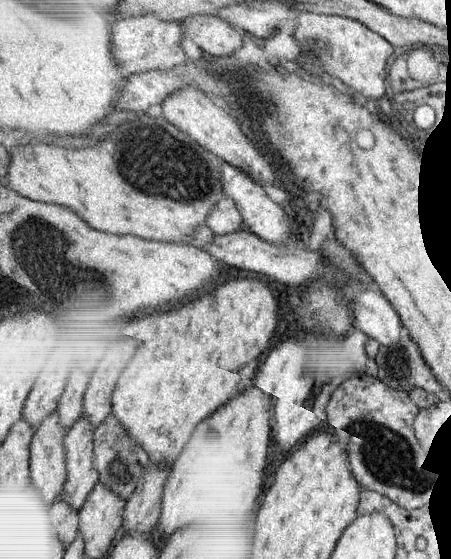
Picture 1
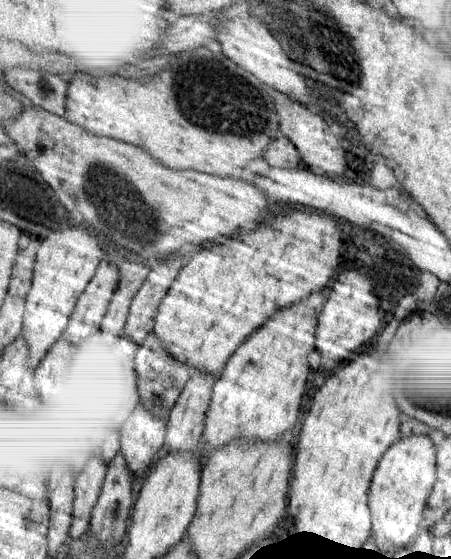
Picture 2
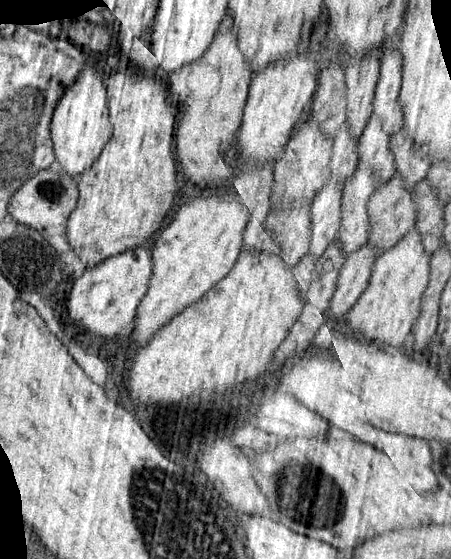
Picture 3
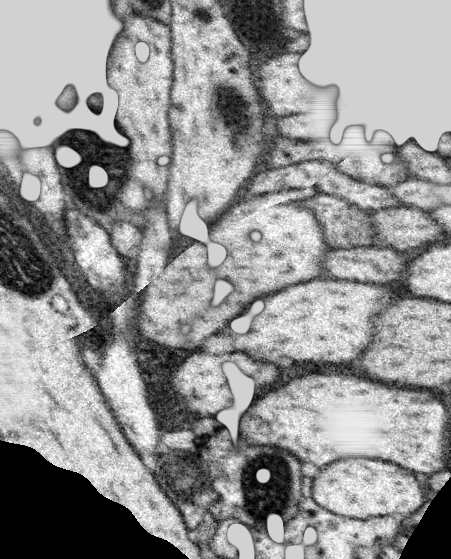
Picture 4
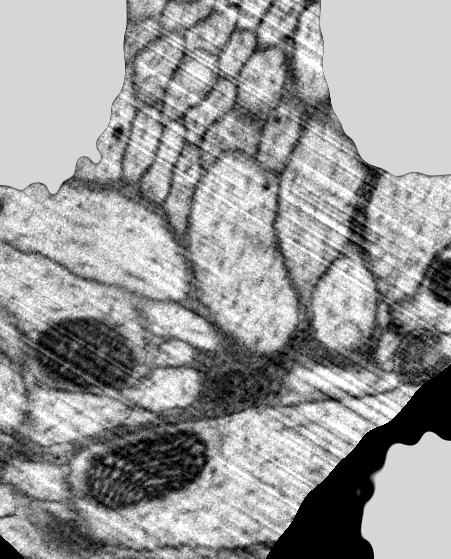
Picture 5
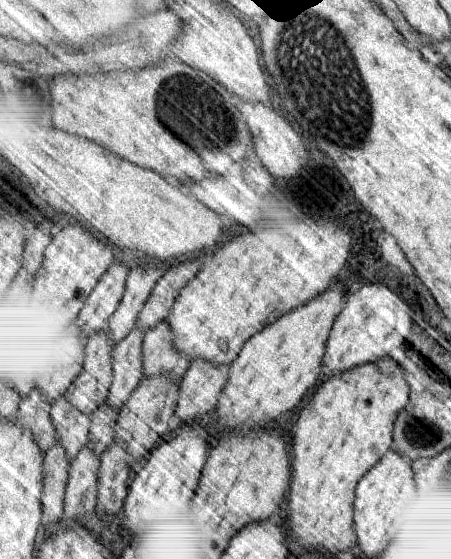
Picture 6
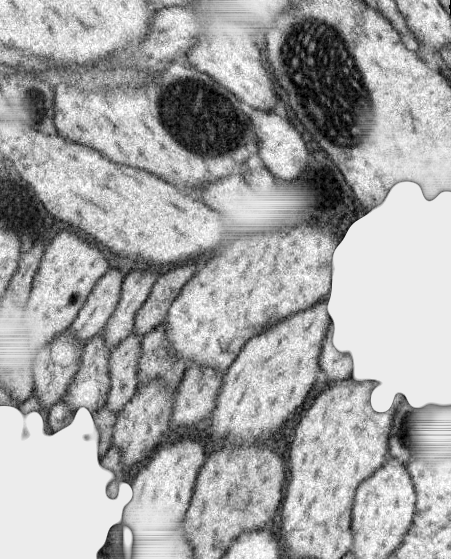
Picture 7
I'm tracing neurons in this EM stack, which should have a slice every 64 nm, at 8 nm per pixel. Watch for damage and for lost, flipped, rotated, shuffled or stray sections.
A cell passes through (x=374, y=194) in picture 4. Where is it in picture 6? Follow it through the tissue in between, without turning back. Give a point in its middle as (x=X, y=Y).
(x=129, y=357)

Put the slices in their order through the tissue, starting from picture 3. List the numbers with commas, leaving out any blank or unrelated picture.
3, 6, 7, 5, 4, 2, 1

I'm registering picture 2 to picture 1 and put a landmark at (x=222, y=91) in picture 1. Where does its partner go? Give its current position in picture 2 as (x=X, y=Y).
(x=285, y=30)

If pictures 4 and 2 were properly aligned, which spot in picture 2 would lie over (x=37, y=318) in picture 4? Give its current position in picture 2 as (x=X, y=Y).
(x=382, y=94)

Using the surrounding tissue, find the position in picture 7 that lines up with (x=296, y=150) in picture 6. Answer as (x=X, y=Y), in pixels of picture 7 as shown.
(x=296, y=150)

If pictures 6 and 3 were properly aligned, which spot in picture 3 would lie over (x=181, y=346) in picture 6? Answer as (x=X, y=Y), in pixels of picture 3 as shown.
(x=278, y=227)

